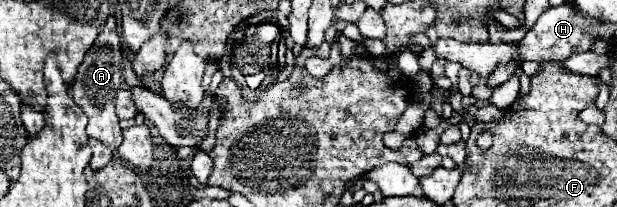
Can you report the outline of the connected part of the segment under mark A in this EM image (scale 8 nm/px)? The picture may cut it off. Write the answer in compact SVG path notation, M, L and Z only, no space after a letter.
M110 16L108 22L104 24L104 30L100 32L100 36L92 44L92 48L86 52L84 62L78 66L76 78L70 84L72 100L76 100L76 104L80 104L80 108L84 108L84 112L88 116L86 134L104 142L110 148L118 148L122 142L122 130L118 126L118 116L114 112L114 98L116 98L116 92L122 88L122 82L124 82L122 46L120 46L120 36L116 30L116 20L114 20L114 16Z

